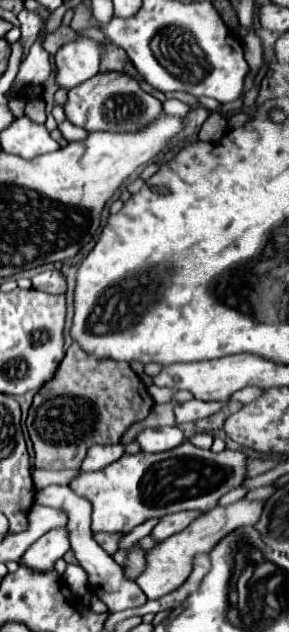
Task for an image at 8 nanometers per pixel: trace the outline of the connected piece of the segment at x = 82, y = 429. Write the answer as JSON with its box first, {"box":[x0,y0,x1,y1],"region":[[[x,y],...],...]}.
{"box":[26,343,154,469],"region":[[[72,343],[56,375],[36,395],[26,427],[34,443],[34,469],[78,469],[92,445],[120,443],[132,423],[146,419],[154,401],[128,363],[92,359]]]}

